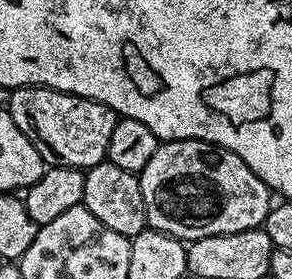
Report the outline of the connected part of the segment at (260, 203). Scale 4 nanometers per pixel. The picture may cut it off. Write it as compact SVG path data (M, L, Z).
M185 139L160 143L157 151L153 151L153 159L149 159L143 172L138 174L138 179L141 183L141 196L145 198L148 226L184 243L260 228L273 204L272 189L236 153L220 149L209 141Z

